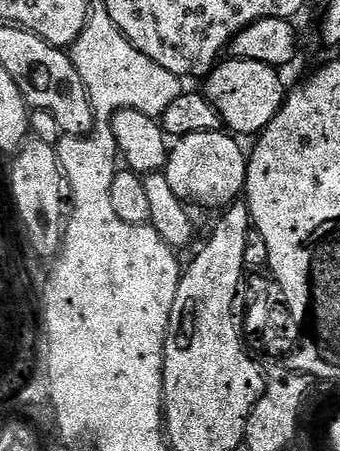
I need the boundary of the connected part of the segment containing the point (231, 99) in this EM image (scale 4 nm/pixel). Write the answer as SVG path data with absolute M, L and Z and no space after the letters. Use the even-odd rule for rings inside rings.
M228 57L220 61L205 79L207 99L217 108L224 127L232 135L251 134L258 136L277 116L283 107L285 89L283 78L278 69L269 64L261 64L257 60Z

